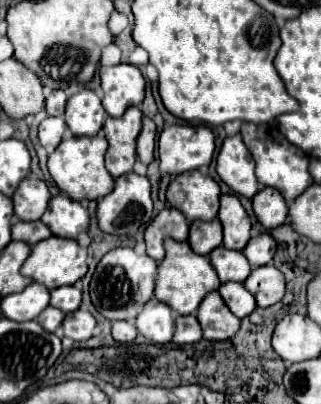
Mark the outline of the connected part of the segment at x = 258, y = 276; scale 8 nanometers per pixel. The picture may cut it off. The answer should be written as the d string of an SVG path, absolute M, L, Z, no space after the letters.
M272 264L254 268L252 274L248 276L248 280L244 282L244 286L256 298L258 308L268 308L268 306L280 302L284 298L284 292L286 292L284 274Z

